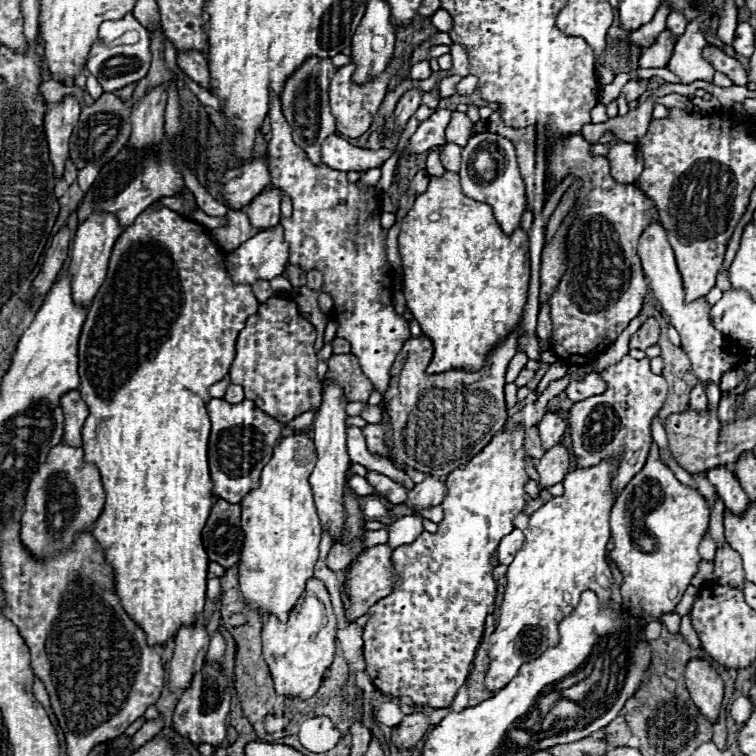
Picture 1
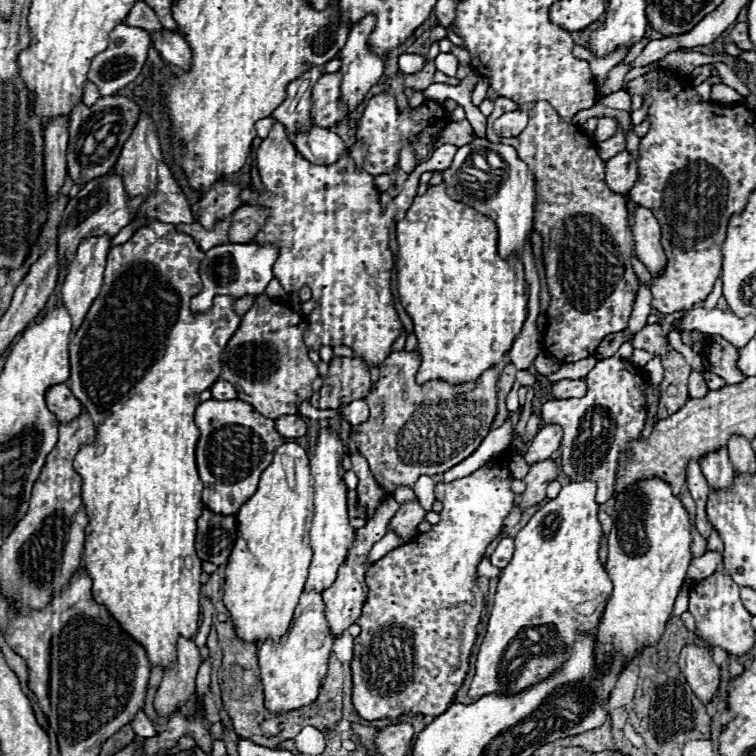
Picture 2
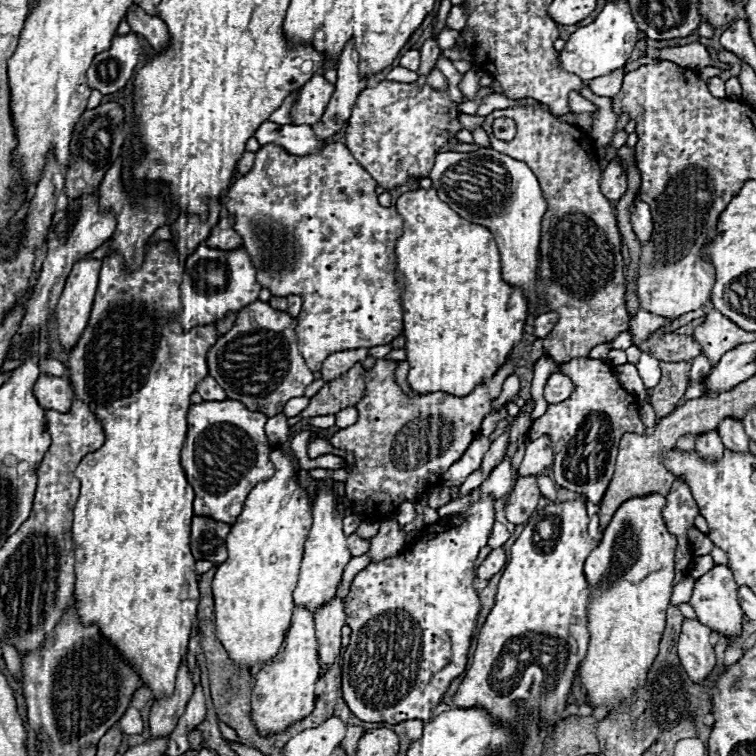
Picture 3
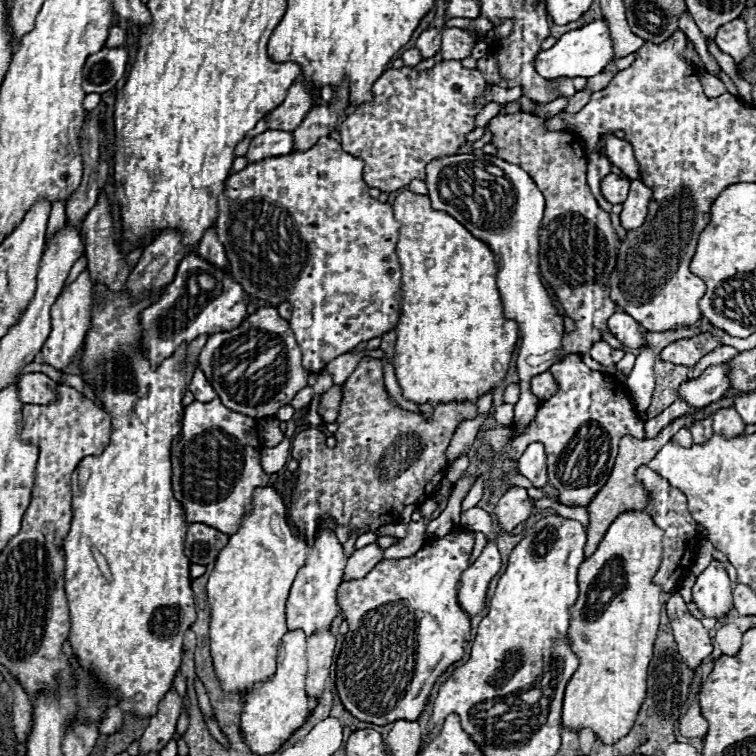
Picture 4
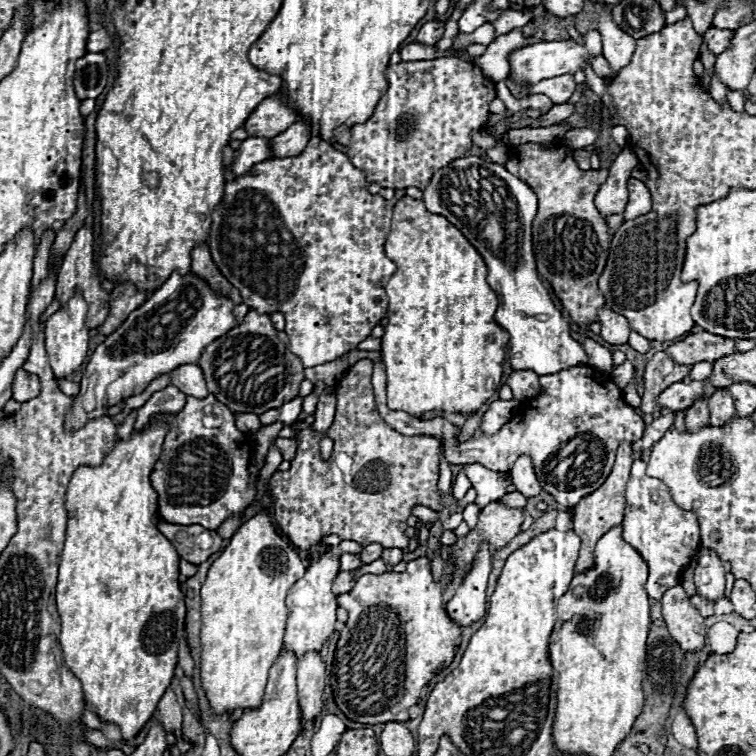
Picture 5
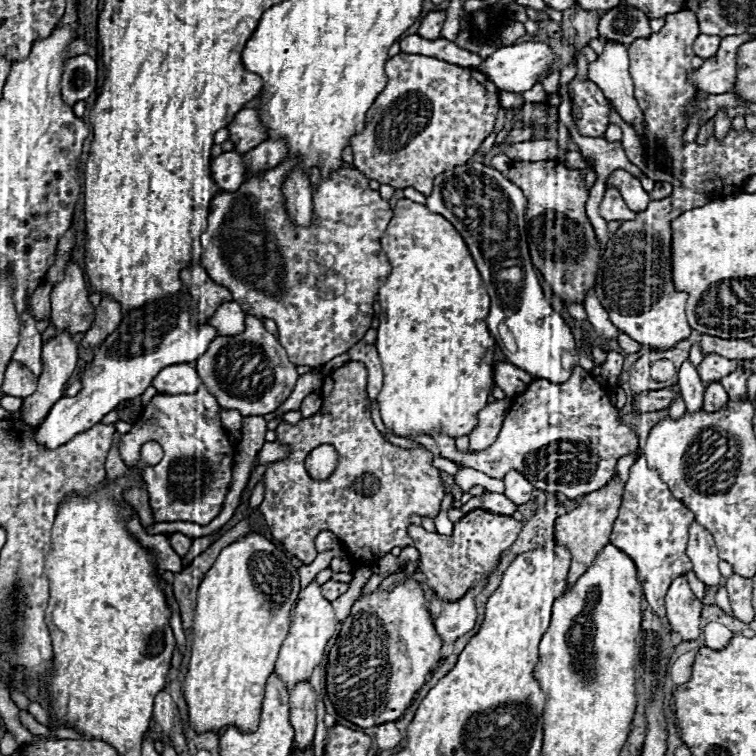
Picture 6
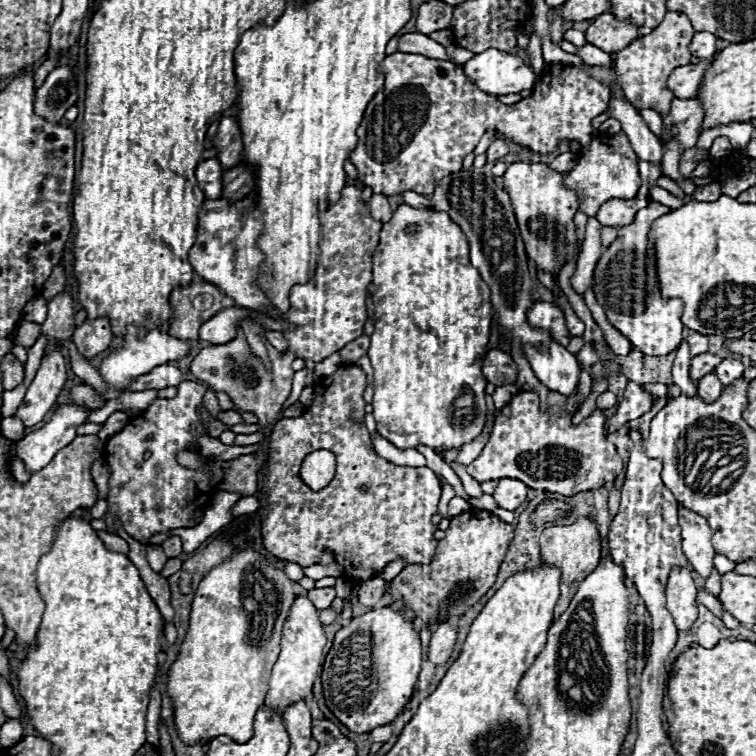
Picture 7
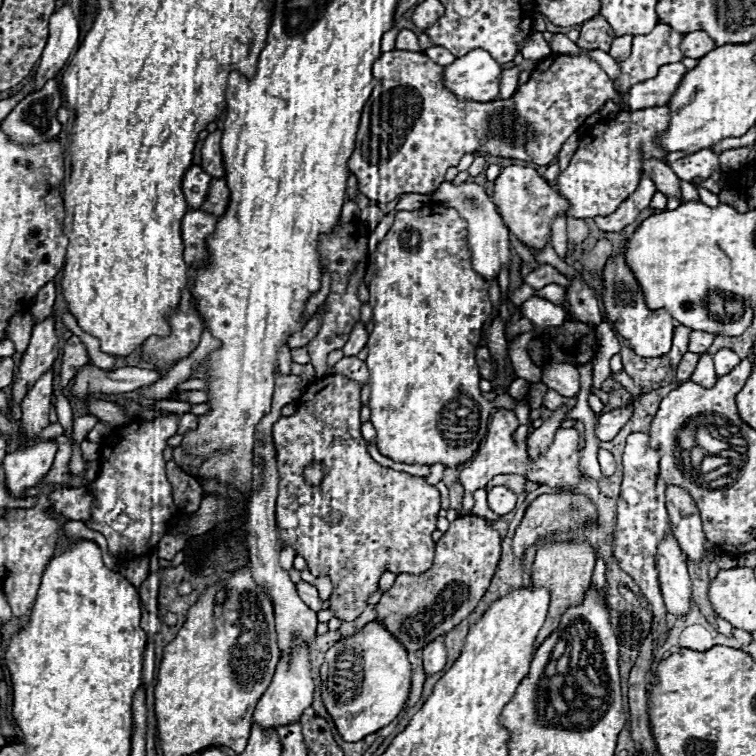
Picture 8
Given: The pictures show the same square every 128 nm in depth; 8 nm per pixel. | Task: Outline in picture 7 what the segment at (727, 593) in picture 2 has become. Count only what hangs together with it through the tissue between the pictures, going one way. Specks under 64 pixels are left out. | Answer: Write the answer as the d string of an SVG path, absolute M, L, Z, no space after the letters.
M678 504L678 522L682 528L680 536L682 536L682 548L688 558L688 564L692 566L694 572L708 578L710 570L714 568L712 558L716 554L710 542L712 530L708 528L708 522L696 512L684 508L682 504Z

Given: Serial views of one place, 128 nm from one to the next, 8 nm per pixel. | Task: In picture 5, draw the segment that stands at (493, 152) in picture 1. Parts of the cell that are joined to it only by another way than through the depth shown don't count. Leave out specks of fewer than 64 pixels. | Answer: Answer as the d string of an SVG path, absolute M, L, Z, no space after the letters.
M466 156L440 168L424 190L426 208L448 218L478 250L486 268L488 284L498 296L494 322L508 332L508 356L514 370L554 374L578 364L588 364L584 348L570 336L568 320L552 304L546 286L536 272L532 252L532 220L536 216L536 194L528 184L504 166L478 156Z

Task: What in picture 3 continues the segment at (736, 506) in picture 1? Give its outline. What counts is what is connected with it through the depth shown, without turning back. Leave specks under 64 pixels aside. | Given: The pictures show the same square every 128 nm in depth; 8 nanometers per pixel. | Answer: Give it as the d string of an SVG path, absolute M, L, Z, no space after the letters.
M710 430L710 432L704 432L696 438L696 452L702 456L702 458L718 458L724 454L724 444L718 436L716 430Z

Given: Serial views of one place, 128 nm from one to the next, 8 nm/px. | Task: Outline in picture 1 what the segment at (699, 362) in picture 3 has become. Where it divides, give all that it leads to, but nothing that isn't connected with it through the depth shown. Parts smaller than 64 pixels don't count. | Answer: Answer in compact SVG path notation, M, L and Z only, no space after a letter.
M696 384L690 392L690 408L692 410L706 410L706 392L704 392L704 384Z

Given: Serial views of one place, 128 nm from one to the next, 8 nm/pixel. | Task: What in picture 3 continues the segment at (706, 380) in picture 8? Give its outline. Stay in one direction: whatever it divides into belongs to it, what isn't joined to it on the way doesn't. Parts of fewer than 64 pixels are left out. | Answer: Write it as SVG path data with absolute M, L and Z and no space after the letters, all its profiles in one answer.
M734 418L722 420L718 424L718 434L726 448L730 448L734 452L748 452L748 436L746 436L740 420L734 420Z

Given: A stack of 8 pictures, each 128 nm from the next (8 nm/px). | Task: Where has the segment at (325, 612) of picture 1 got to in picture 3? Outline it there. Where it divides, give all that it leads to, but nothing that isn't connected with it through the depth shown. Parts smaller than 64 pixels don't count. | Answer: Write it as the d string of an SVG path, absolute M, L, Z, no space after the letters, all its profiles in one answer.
M300 606L294 610L282 650L256 674L256 684L250 696L250 720L254 720L254 726L258 728L258 732L262 732L262 736L284 732L286 728L290 728L290 724L304 720L314 710L314 684L320 678L316 648L318 642L314 634L314 618L306 608Z

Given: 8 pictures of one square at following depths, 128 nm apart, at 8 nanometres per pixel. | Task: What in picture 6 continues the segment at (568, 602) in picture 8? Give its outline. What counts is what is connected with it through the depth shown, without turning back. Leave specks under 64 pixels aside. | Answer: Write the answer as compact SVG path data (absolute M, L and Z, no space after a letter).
M612 478L602 490L586 494L584 502L576 510L556 518L554 540L556 540L556 544L566 546L568 552L572 554L572 564L570 564L570 572L568 572L568 578L566 578L566 588L570 588L574 584L574 580L578 580L578 576L582 576L588 570L588 566L594 562L598 552L608 544L612 524L618 516L622 492L624 492L624 484L620 484L616 478Z

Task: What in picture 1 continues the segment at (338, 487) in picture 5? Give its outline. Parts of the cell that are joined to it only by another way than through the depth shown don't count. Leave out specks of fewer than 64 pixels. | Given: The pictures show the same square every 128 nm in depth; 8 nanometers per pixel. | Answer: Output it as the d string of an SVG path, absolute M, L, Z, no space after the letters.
M518 328L508 334L488 356L482 370L448 370L442 374L424 372L432 358L432 342L426 336L406 340L390 370L392 382L382 400L392 426L392 448L386 446L387 426L383 422L366 424L362 428L368 450L390 458L396 466L410 466L430 476L450 474L458 466L470 462L506 424L504 374L508 362L516 354L518 336Z

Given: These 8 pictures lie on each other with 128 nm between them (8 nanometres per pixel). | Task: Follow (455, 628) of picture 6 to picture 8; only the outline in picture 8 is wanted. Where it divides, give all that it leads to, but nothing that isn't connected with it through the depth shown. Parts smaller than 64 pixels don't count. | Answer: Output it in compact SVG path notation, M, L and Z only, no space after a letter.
M436 638L432 644L428 644L422 650L422 668L426 676L432 676L440 672L446 664L446 648L444 648L444 638Z

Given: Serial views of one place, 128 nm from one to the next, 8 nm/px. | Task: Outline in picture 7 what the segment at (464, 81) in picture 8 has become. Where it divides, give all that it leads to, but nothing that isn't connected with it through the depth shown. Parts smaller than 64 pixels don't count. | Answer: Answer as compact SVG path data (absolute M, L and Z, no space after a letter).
M494 48L474 54L466 64L462 64L462 70L476 88L490 96L528 90L536 82L536 74L522 58Z

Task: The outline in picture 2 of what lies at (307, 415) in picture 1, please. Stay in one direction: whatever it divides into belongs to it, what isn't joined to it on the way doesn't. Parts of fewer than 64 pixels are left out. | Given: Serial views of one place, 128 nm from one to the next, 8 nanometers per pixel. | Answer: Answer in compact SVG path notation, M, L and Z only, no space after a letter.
M290 414L290 416L280 416L274 426L276 426L276 432L278 432L282 438L288 438L288 440L306 436L306 430L308 430L304 418L294 416L294 414Z

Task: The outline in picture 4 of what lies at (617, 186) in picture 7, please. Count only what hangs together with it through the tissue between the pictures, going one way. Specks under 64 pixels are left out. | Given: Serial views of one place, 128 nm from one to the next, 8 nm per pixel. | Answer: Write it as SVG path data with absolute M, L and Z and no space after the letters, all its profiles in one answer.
M632 180L630 194L628 194L626 202L622 204L622 212L620 212L620 224L626 230L642 226L642 222L644 222L644 218L648 214L650 198L652 198L650 188L644 186L640 180Z

